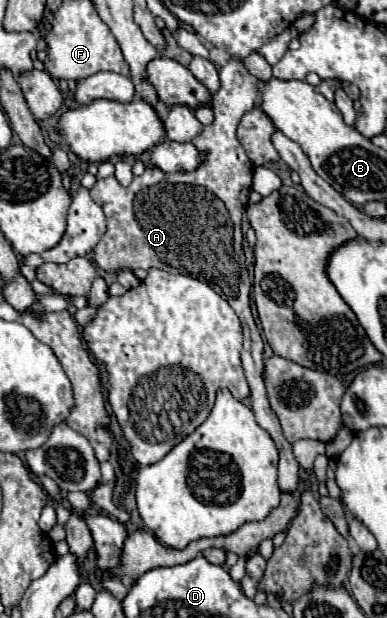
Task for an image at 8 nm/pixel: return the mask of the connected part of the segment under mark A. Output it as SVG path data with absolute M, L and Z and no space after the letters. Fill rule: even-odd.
M230 59L228 65L220 69L222 87L212 97L214 121L206 125L192 143L206 151L206 159L192 173L164 173L160 169L146 169L140 177L134 177L128 187L122 187L116 177L98 179L90 189L90 197L98 203L108 219L108 231L94 249L94 263L102 271L120 269L162 269L168 273L190 275L206 285L210 285L218 295L222 295L230 307L240 317L244 327L244 347L242 365L246 379L250 383L252 411L262 429L268 431L272 441L280 451L278 463L278 487L284 493L294 493L298 487L298 463L292 455L292 445L284 439L278 417L274 415L262 381L264 365L252 355L252 339L260 341L258 329L250 313L250 275L246 269L244 249L242 249L242 215L248 207L248 195L252 187L254 163L248 159L240 141L236 139L236 129L244 113L248 113L256 101L260 101L260 81L250 75L240 59Z

